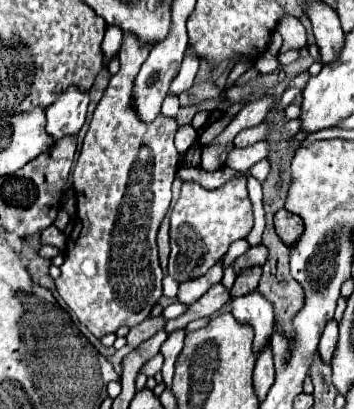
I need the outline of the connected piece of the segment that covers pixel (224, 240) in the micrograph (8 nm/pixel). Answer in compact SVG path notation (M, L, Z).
M237 177L227 185L205 191L193 181L185 181L181 197L171 211L171 253L169 253L169 275L183 283L205 275L237 239L243 239L253 227L253 209L247 195L247 179Z

